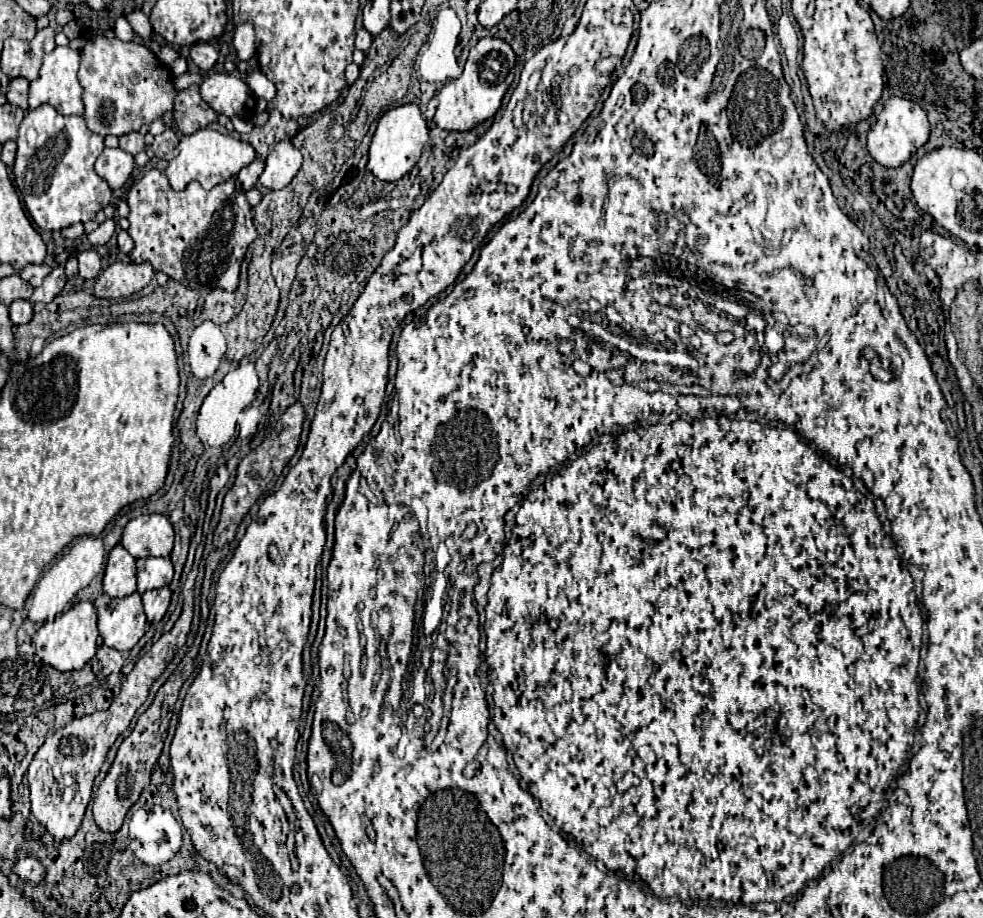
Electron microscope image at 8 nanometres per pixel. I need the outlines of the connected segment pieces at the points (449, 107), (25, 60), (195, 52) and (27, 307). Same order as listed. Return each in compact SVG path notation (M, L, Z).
M485 36L471 48L469 58L465 62L465 70L457 80L447 82L437 92L437 110L433 122L441 130L449 132L467 132L477 124L489 120L501 106L501 100L511 86L515 76L515 54L505 40Z
M51 28L39 30L31 42L7 38L1 50L1 70L9 78L21 76L27 80L35 80L39 76L43 56L53 48L55 48L55 32Z
M199 42L191 48L191 60L203 70L203 72L209 72L213 68L213 64L217 62L217 50L205 42Z
M15 300L9 304L9 318L13 324L27 324L33 316L33 308L29 300Z

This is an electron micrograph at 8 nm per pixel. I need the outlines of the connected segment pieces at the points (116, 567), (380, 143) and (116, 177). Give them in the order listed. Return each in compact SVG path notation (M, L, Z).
M117 544L107 558L107 568L103 576L103 590L111 598L123 598L137 590L135 586L135 558Z
M403 104L403 106L391 108L381 116L377 130L373 134L373 140L371 140L371 146L369 146L367 170L377 180L385 180L385 182L399 180L405 174L409 174L411 168L417 164L427 140L429 140L427 122L421 116L421 110L419 110L417 104Z
M105 148L97 162L95 172L115 190L121 188L133 170L133 156L123 152L121 148Z

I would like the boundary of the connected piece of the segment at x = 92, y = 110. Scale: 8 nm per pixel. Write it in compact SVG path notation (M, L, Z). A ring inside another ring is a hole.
M97 36L81 50L79 82L83 88L83 118L87 128L99 136L123 136L137 132L145 122L161 118L173 108L177 96L171 70L143 44Z

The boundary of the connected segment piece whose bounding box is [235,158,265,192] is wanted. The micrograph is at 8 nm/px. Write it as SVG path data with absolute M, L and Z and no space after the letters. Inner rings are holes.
M255 158L255 160L253 160L249 166L241 168L241 172L237 174L237 180L235 180L235 186L237 186L237 190L241 190L241 192L247 192L247 190L251 190L251 188L257 184L257 180L259 180L259 174L263 172L263 166L265 166L263 158Z

